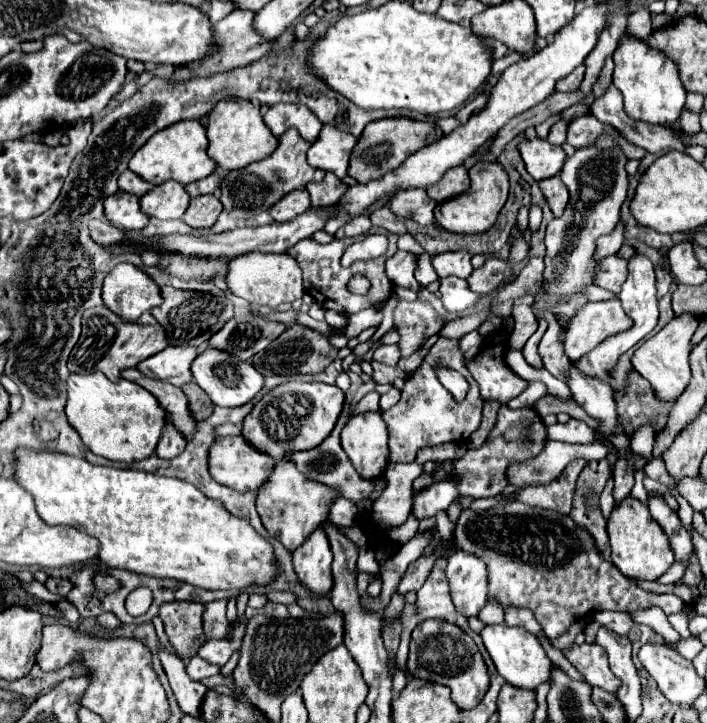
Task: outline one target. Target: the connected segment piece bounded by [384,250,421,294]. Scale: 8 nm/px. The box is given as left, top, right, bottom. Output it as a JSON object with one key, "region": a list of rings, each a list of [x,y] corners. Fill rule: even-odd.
{"region":[[[396,252],[394,256],[390,256],[386,260],[386,276],[388,280],[392,280],[398,286],[406,286],[415,293],[419,294],[421,290],[420,284],[415,279],[414,268],[416,268],[416,260],[410,252]]]}

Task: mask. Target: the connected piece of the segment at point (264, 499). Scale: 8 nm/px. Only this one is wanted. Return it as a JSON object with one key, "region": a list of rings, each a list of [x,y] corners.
{"region":[[[280,460],[272,476],[268,478],[268,484],[264,484],[264,488],[258,492],[256,508],[268,534],[282,542],[286,550],[294,552],[326,520],[330,506],[336,498],[338,494],[334,488],[304,480],[304,476],[300,476],[300,472],[292,468],[292,464],[284,464],[284,460]]]}

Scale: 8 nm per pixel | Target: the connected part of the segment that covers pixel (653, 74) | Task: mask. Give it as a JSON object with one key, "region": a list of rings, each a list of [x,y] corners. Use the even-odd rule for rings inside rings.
{"region":[[[622,36],[618,48],[612,54],[614,74],[612,82],[624,96],[624,110],[634,120],[644,120],[650,124],[670,126],[680,118],[680,110],[684,108],[686,88],[680,80],[676,64],[664,56],[660,50],[650,48],[644,40],[634,36]]]}

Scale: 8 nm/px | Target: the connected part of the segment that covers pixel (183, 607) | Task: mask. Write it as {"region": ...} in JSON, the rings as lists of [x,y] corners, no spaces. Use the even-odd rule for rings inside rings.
{"region":[[[166,602],[160,604],[160,618],[166,636],[176,654],[190,660],[208,642],[204,636],[204,604],[200,602]]]}

